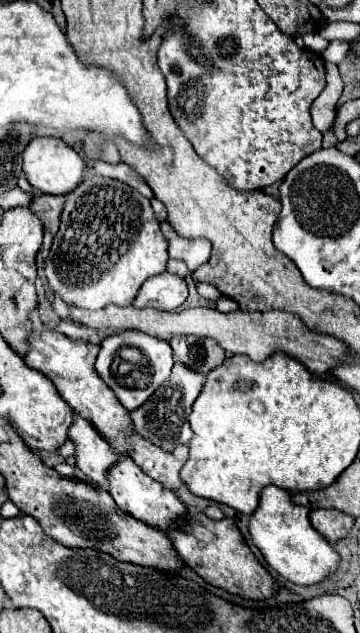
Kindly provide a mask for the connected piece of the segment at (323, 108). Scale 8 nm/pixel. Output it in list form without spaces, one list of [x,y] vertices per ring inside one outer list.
[[[326,63],[326,81],[328,81],[326,89],[318,95],[318,99],[310,107],[312,123],[318,131],[326,131],[328,127],[332,127],[336,117],[336,105],[342,95],[342,79],[334,63]]]

